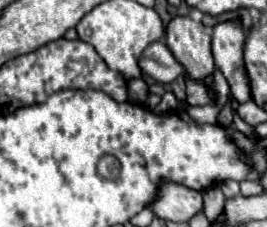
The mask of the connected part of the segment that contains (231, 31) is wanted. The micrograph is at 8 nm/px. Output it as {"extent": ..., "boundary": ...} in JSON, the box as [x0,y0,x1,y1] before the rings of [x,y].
{"extent":[212,19,250,103],"boundary":[[[240,19],[224,21],[214,27],[214,33],[212,33],[214,65],[228,79],[230,93],[238,103],[244,103],[250,99],[250,87],[248,87],[246,69],[244,69],[242,47],[244,47],[244,31],[242,31]]]}

